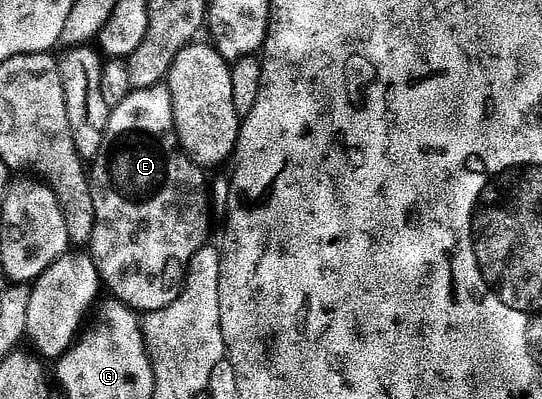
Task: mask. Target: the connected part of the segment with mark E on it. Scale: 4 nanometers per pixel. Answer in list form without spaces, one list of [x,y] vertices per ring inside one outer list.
[[[157,86],[154,88],[137,88],[135,90],[129,91],[129,93],[130,93],[129,96],[126,97],[125,100],[122,101],[121,104],[117,106],[117,108],[116,108],[116,105],[114,108],[114,136],[116,132],[116,141],[114,141],[113,144],[111,141],[110,151],[107,153],[107,156],[109,155],[108,156],[108,172],[104,172],[100,176],[100,184],[104,188],[97,187],[95,191],[93,191],[93,200],[96,206],[96,230],[93,233],[93,238],[90,243],[90,255],[93,262],[96,263],[96,269],[98,269],[100,272],[100,278],[101,278],[103,287],[107,289],[107,291],[109,288],[109,290],[112,291],[114,295],[116,295],[113,297],[115,297],[115,299],[119,301],[119,303],[122,303],[126,305],[126,307],[132,309],[133,312],[137,314],[147,314],[150,312],[157,312],[158,310],[162,310],[166,306],[170,306],[174,302],[178,302],[178,298],[184,292],[184,285],[192,271],[192,266],[193,264],[197,263],[197,261],[199,261],[201,257],[203,257],[200,255],[203,254],[204,247],[207,246],[208,239],[210,239],[212,236],[212,200],[210,197],[208,197],[208,180],[206,177],[204,177],[204,176],[207,176],[205,169],[201,168],[199,164],[194,163],[193,160],[190,159],[190,157],[188,157],[186,153],[184,153],[184,149],[181,148],[180,146],[180,135],[178,135],[176,132],[176,118],[175,118],[174,110],[172,110],[171,112],[168,112],[168,97],[172,95],[172,92],[170,91],[170,89],[167,88],[167,86]]]

